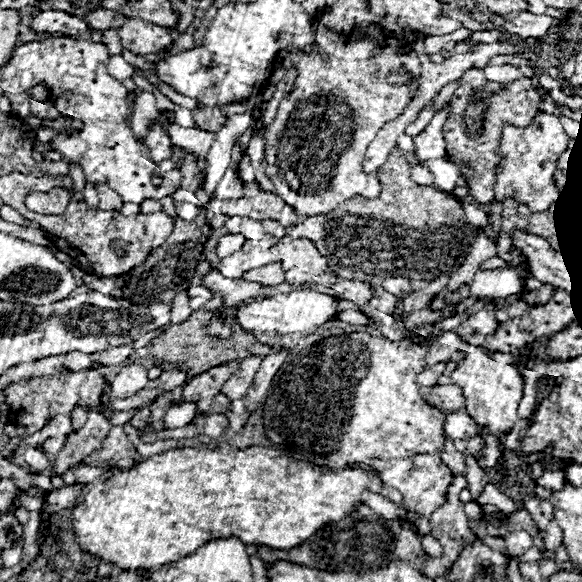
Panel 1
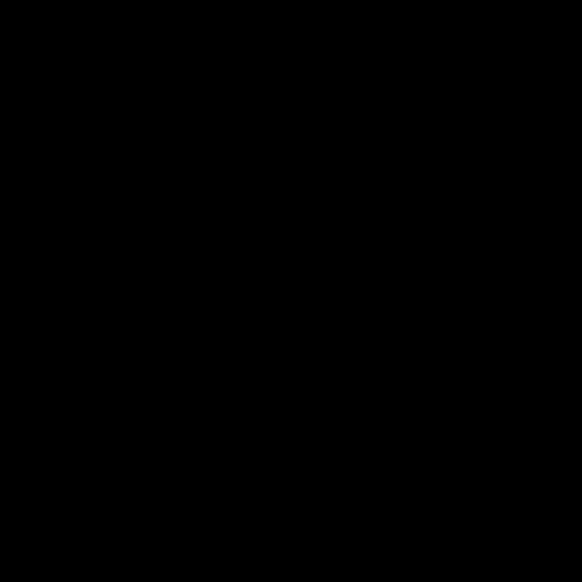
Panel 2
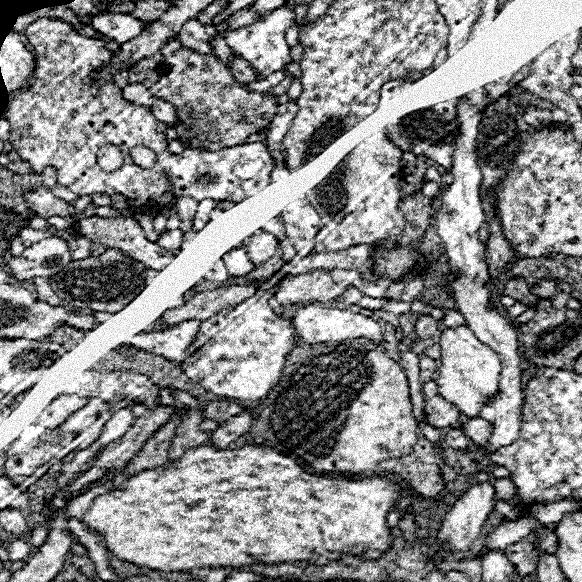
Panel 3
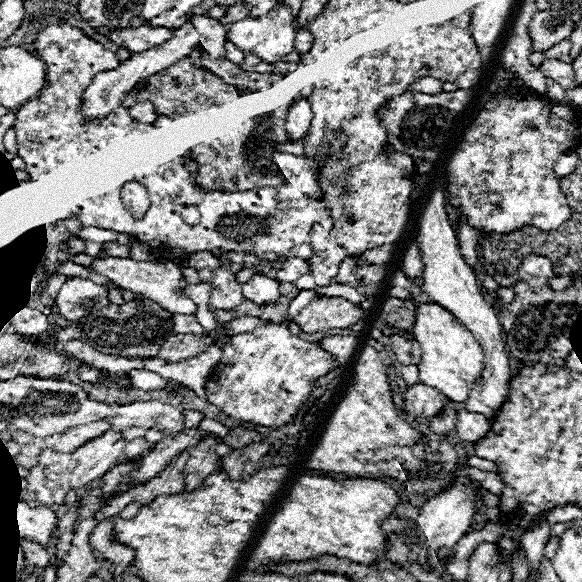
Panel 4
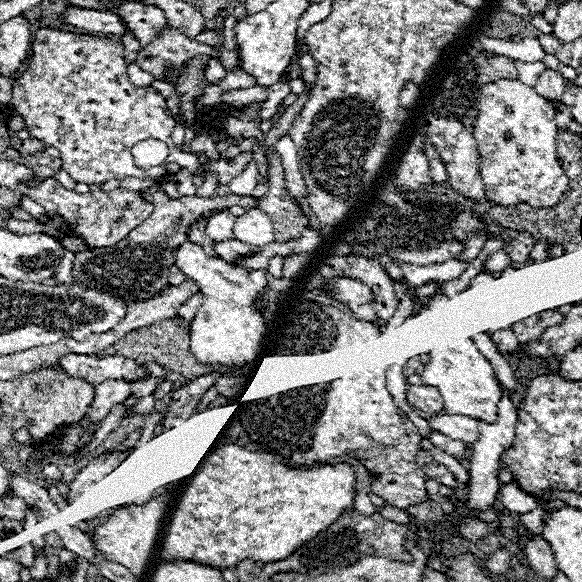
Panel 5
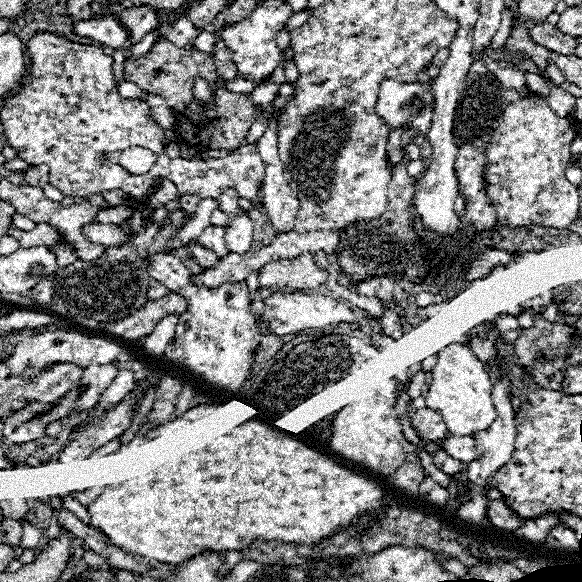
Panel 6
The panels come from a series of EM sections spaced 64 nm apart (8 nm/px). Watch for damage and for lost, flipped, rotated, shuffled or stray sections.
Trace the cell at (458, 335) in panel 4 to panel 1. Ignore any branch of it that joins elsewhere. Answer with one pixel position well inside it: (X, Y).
(493, 388)

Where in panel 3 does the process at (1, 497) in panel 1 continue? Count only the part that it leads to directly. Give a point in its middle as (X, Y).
(12, 520)

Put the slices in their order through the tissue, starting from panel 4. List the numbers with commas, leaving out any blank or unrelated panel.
4, 3, 6, 5, 1

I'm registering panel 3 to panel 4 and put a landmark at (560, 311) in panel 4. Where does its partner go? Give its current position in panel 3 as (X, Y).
(577, 324)

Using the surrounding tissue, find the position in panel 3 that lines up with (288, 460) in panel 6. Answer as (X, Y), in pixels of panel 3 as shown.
(284, 483)

